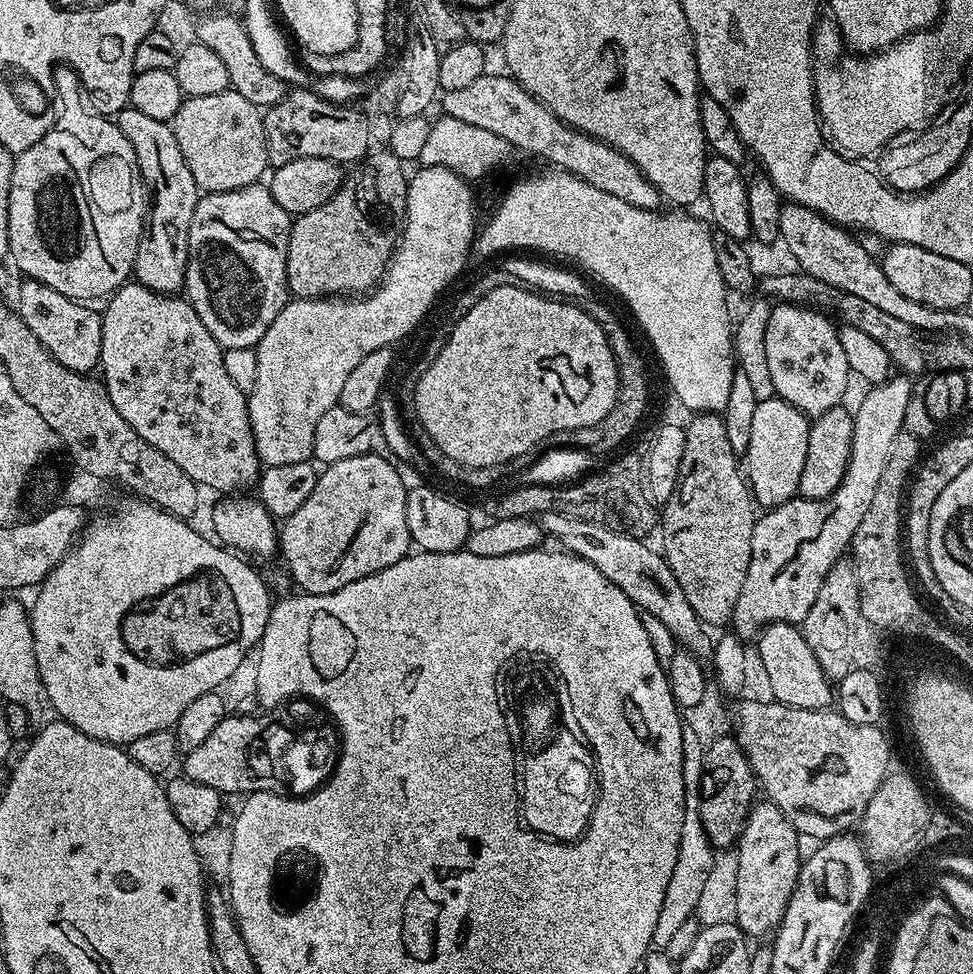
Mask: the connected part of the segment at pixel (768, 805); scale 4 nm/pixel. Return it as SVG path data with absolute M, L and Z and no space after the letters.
M767 798L753 803L734 848L734 853L736 852L734 899L738 902L735 923L743 930L745 937L764 936L767 932L769 935L780 927L799 877L802 863L800 843L802 843L800 833L788 821L786 814L778 810L776 804Z

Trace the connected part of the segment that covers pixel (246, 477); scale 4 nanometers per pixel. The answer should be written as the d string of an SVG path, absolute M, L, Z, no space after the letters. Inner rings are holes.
M125 282L121 288L116 289L107 297L106 303L108 305L102 308L100 318L102 346L100 347L98 368L99 371L104 371L102 373L104 389L110 394L110 402L114 402L118 414L122 414L122 418L126 418L126 422L130 422L130 426L134 426L138 438L146 438L146 442L150 442L150 446L154 446L154 450L162 450L162 454L166 454L166 458L171 458L181 470L186 470L186 474L190 474L192 481L199 484L201 489L208 491L209 488L212 492L220 492L216 494L251 493L260 483L262 465L250 426L248 397L245 392L238 390L238 386L231 380L230 374L226 374L225 349L220 347L220 343L210 334L210 330L206 330L206 326L202 326L202 318L198 318L194 306L179 295L155 292L135 282Z

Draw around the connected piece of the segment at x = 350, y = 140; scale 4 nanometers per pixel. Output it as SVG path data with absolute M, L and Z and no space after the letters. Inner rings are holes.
M308 86L293 87L264 112L269 165L281 168L294 158L326 158L341 166L355 165L370 151L367 123L359 107L324 101Z

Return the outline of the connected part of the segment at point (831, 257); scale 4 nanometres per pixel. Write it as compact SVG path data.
M786 202L779 214L779 239L785 242L799 271L834 286L848 294L865 299L883 312L915 329L930 334L941 333L940 324L948 324L948 309L937 309L916 302L899 293L886 277L883 265L852 236L845 227L819 215L812 208Z

